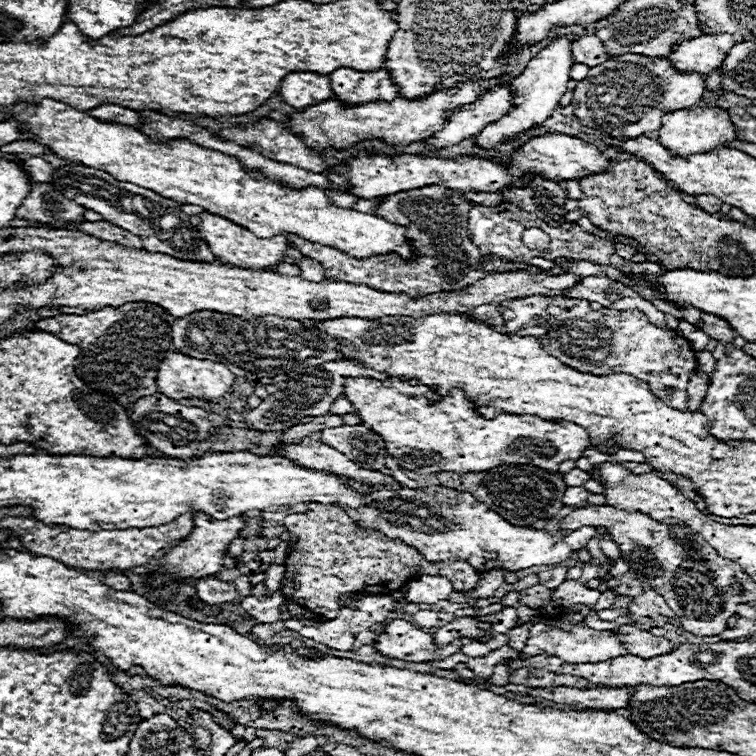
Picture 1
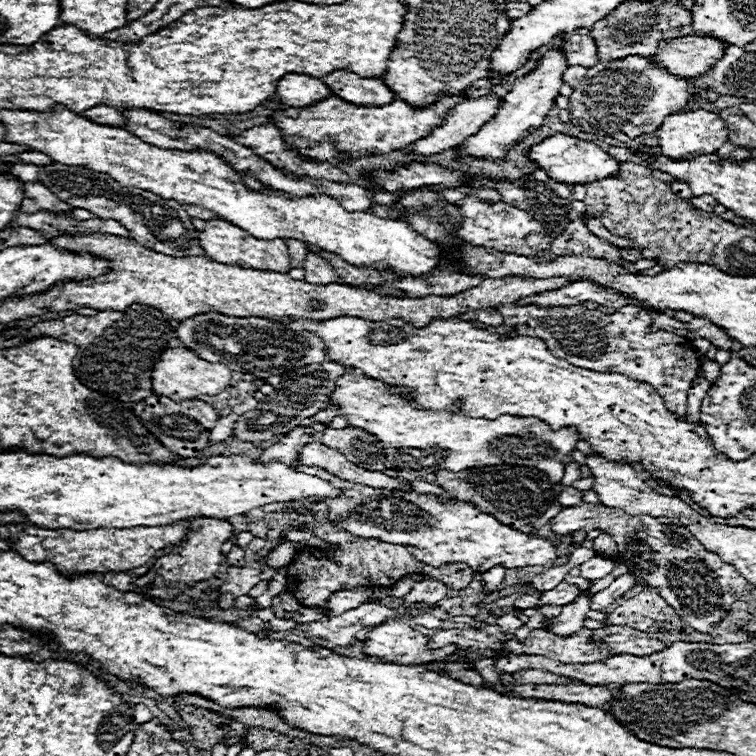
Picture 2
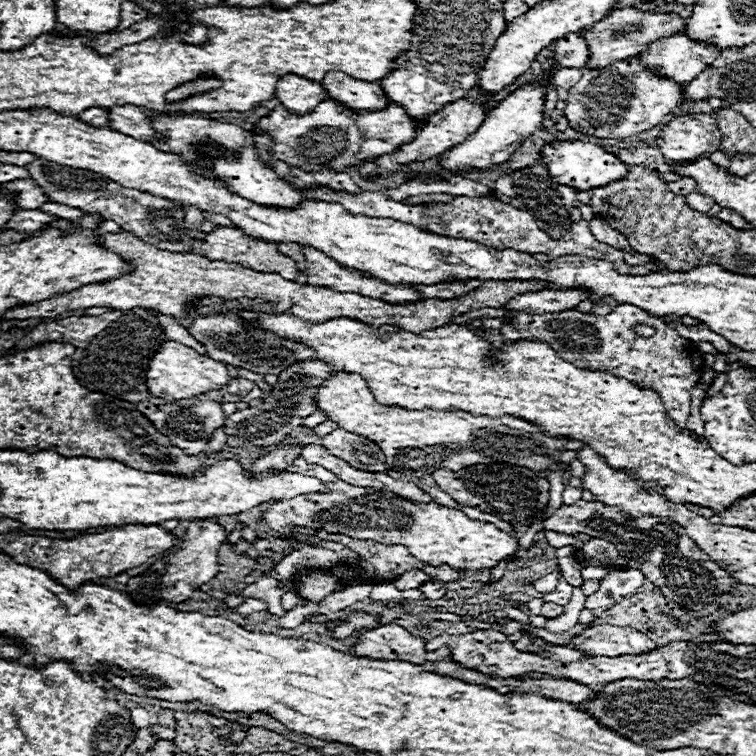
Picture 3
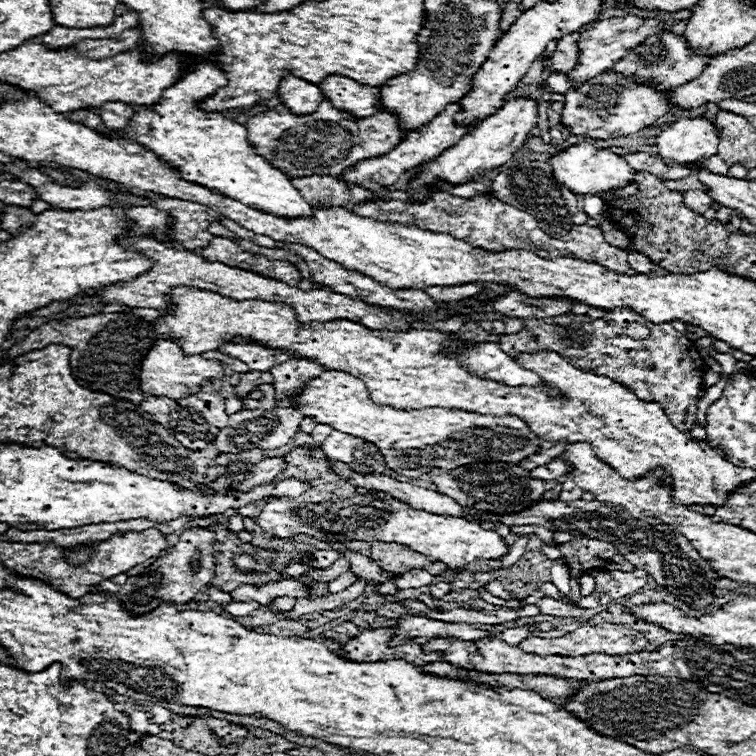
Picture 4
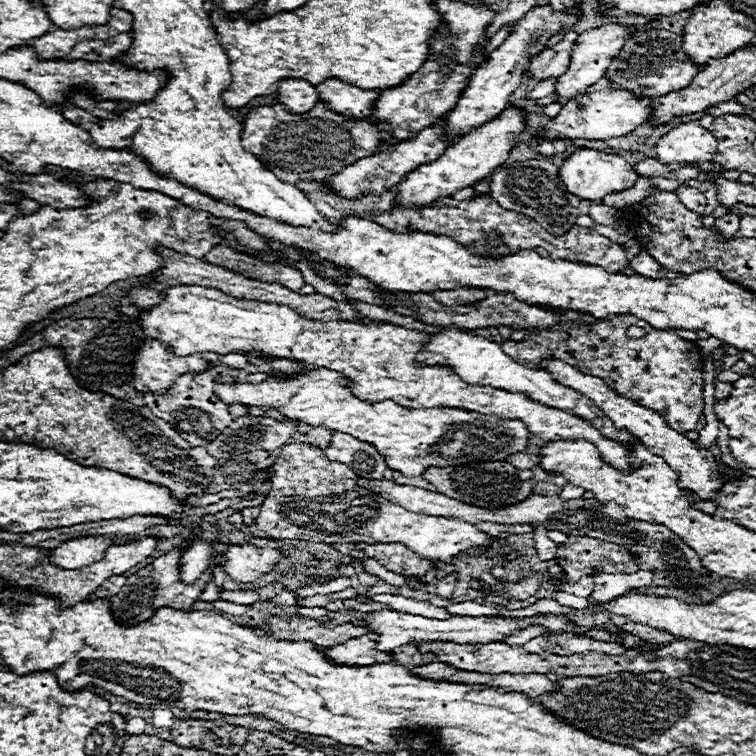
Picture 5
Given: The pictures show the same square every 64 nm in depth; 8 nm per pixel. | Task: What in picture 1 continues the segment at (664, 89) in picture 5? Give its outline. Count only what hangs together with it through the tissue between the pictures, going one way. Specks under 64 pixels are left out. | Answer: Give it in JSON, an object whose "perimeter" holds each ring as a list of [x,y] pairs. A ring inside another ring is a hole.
{"perimeter":[[[702,34],[692,40],[684,40],[674,46],[672,54],[668,56],[676,70],[694,70],[698,74],[708,74],[716,70],[728,50],[734,46],[734,38],[730,34]]]}

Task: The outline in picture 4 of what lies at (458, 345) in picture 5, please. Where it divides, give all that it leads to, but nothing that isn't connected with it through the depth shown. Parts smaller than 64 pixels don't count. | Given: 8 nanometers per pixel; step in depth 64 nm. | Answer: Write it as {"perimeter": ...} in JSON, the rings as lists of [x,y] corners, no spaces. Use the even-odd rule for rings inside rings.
{"perimeter":[[[480,342],[474,350],[460,356],[460,362],[470,370],[484,378],[492,378],[496,382],[504,382],[508,386],[536,386],[542,380],[538,374],[520,368],[508,354],[500,350],[498,344]]]}

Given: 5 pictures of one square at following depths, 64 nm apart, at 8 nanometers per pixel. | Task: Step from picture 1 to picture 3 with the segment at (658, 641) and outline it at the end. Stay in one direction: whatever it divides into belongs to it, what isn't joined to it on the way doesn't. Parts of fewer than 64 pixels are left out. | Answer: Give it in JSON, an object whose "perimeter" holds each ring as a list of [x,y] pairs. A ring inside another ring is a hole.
{"perimeter":[[[612,624],[590,626],[582,630],[576,638],[572,638],[570,644],[578,644],[584,652],[600,654],[600,656],[646,654],[658,648],[650,638],[646,638],[646,634],[640,634],[638,630],[630,630],[630,628],[612,626]]]}

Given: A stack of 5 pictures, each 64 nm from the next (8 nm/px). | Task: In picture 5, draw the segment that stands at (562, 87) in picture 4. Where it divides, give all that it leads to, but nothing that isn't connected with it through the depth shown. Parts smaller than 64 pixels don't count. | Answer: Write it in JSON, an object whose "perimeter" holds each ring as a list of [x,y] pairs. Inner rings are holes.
{"perimeter":[[[554,78],[542,80],[542,82],[538,82],[526,96],[528,96],[528,98],[544,98],[544,96],[550,96],[550,94],[556,92],[556,82],[558,82],[558,80],[554,80]]]}

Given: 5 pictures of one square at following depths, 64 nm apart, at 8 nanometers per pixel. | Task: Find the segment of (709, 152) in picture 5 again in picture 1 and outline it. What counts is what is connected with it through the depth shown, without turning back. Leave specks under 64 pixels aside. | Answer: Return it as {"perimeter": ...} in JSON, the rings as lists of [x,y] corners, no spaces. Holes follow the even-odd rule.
{"perimeter":[[[696,106],[688,110],[674,110],[662,116],[662,126],[658,130],[658,140],[664,142],[664,146],[678,156],[688,156],[688,154],[700,154],[702,150],[712,150],[720,144],[728,144],[736,140],[736,126],[730,120],[728,110],[724,108],[710,108],[710,106]]]}

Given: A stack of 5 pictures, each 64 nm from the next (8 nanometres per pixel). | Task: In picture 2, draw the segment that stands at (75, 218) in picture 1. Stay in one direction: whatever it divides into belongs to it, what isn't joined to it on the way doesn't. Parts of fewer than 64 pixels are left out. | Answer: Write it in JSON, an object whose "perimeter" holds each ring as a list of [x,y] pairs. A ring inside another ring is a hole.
{"perimeter":[[[26,182],[24,184],[24,202],[20,206],[20,212],[34,214],[34,212],[52,212],[56,216],[68,216],[74,206],[68,206],[68,202],[60,202],[56,194],[52,194],[46,186],[40,182]]]}

